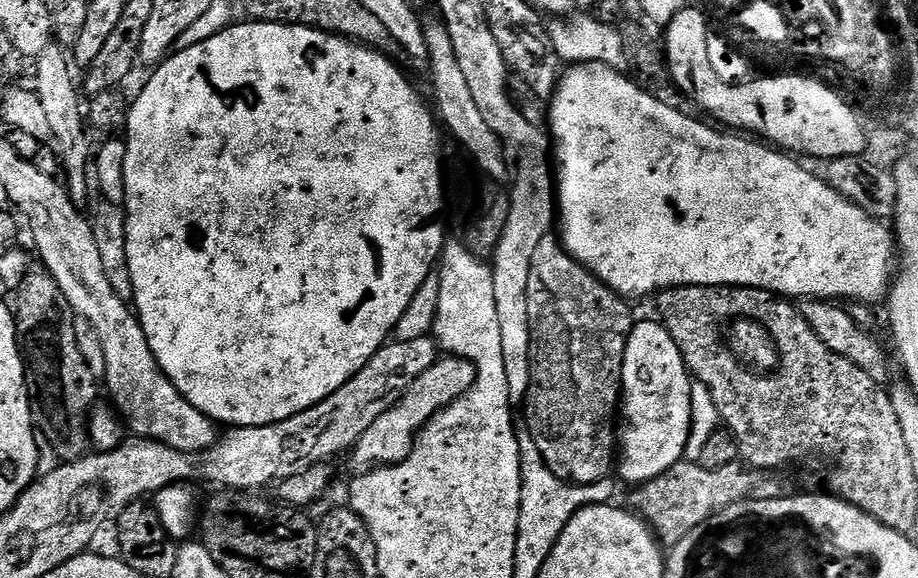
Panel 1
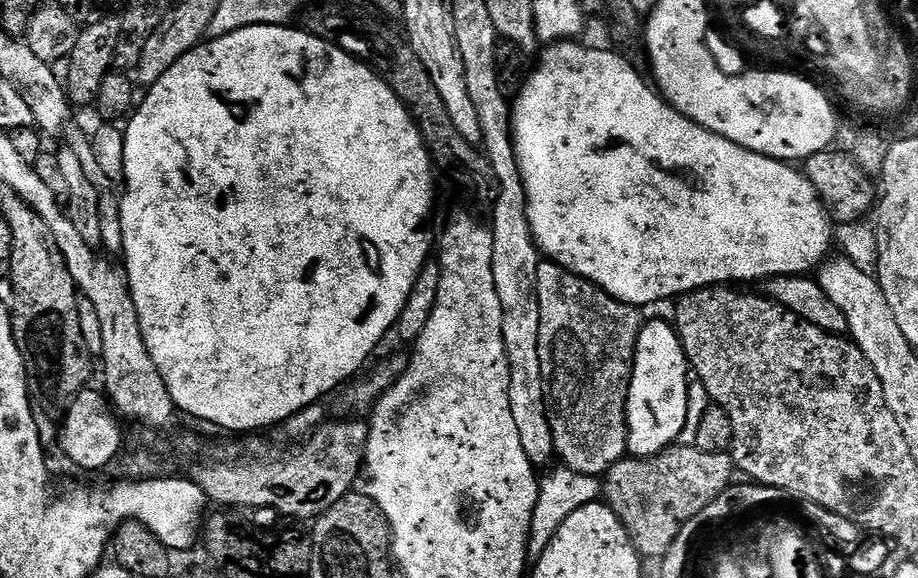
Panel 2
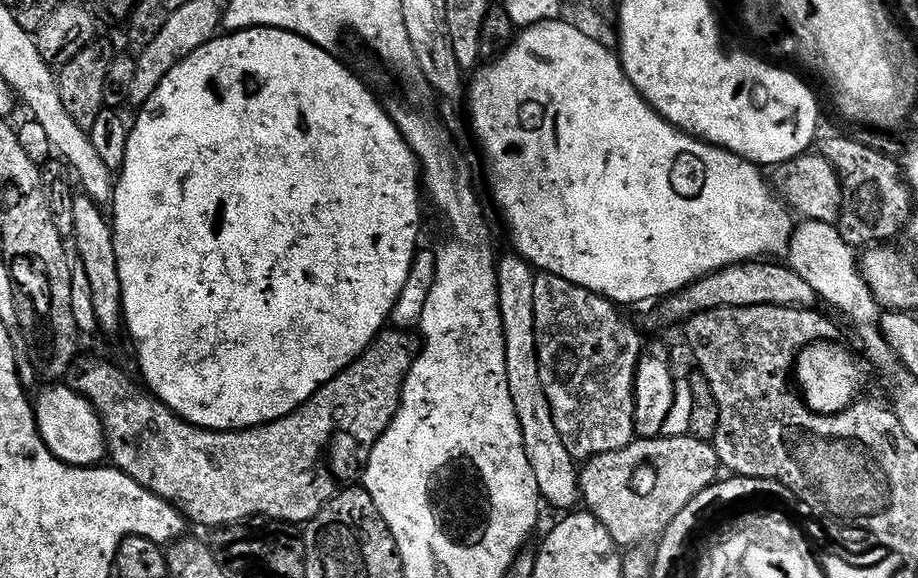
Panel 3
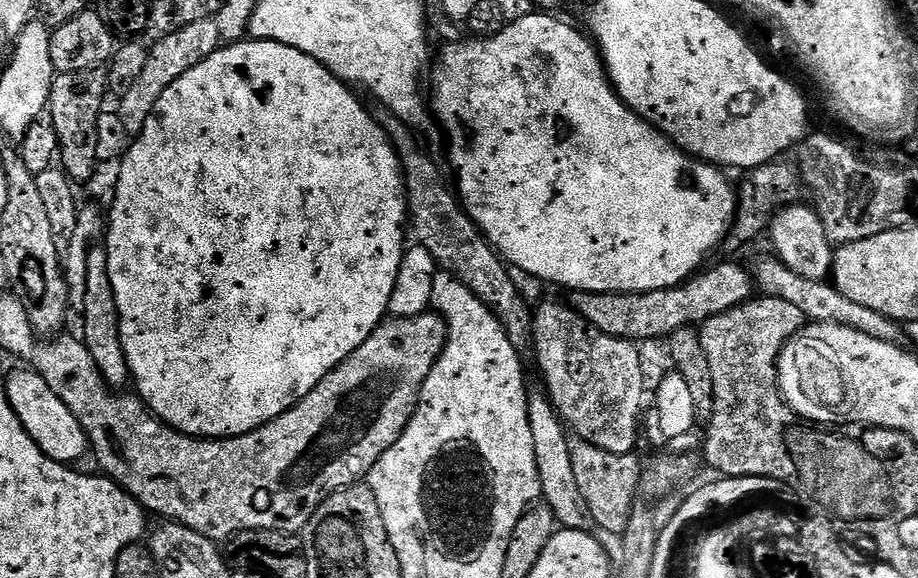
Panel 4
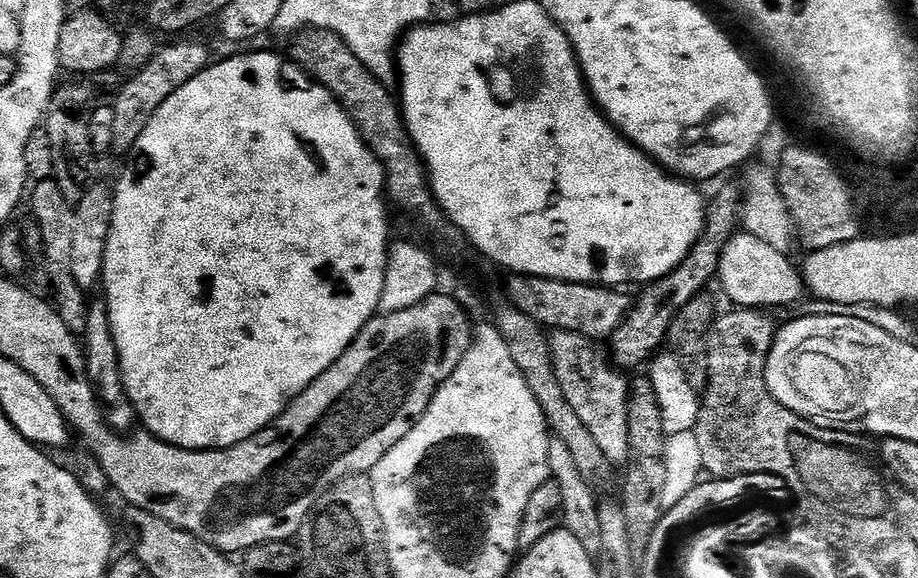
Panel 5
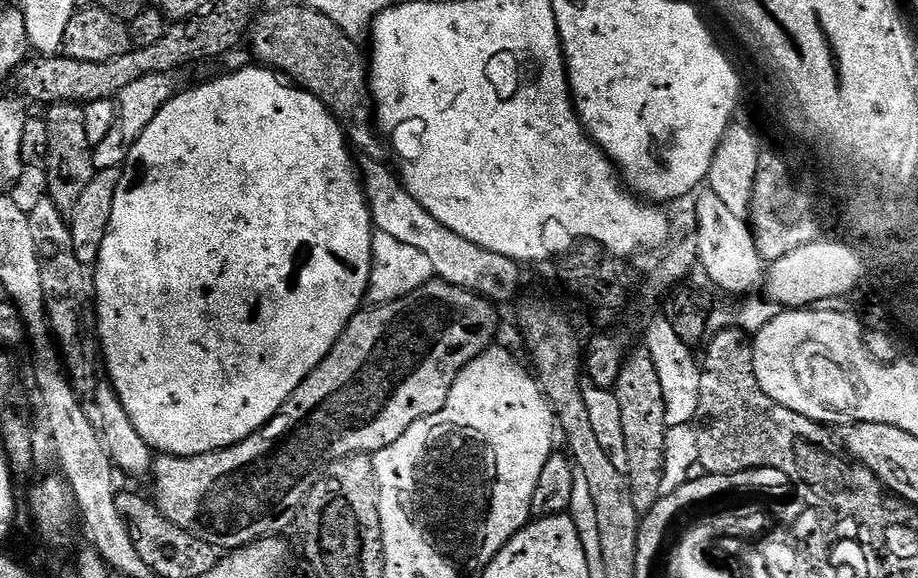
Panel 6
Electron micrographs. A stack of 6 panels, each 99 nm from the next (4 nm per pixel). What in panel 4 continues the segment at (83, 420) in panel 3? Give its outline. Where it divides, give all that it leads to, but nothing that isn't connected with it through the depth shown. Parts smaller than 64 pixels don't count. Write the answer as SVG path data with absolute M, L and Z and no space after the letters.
M23 370L24 372L12 372L6 381L8 390L8 401L18 414L18 422L34 438L34 442L45 452L54 462L59 464L75 465L75 460L80 460L89 451L88 435L78 426L78 418L70 414L70 409L66 407L66 402L46 386L46 382L37 372Z

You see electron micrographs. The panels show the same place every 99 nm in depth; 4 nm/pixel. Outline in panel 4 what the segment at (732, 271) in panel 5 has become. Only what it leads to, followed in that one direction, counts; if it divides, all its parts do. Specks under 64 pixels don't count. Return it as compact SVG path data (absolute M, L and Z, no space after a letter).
M778 258L771 259L762 261L757 268L754 268L755 283L763 295L777 296L786 302L794 302L794 306L802 310L805 321L814 324L850 326L854 330L865 332L879 340L899 341L899 336L902 336L902 328L899 323L889 320L888 317L866 306L858 306L858 302L850 302L850 298L846 298L846 294L839 292L835 284L822 280L807 280L794 274L794 270L787 268Z

